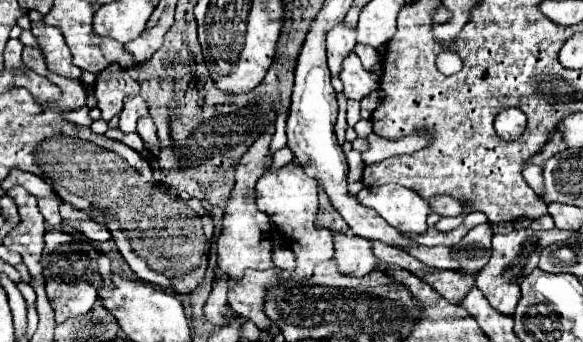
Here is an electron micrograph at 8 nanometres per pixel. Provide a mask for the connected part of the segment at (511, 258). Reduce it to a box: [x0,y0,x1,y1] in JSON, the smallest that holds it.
[476,229,566,315]

